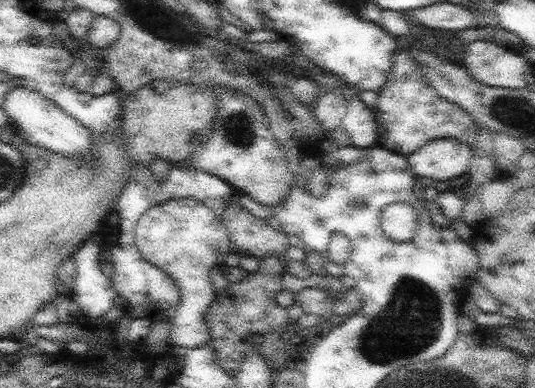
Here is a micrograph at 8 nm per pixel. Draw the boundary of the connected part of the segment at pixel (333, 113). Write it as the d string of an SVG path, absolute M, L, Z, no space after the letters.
M328 92L314 103L315 119L325 133L333 133L347 113L349 102L338 93Z

